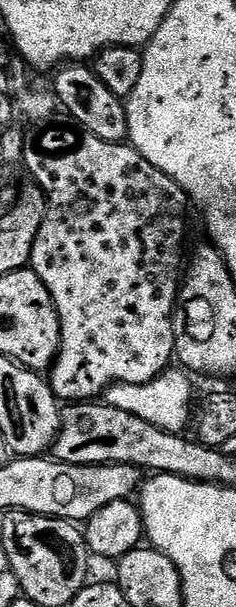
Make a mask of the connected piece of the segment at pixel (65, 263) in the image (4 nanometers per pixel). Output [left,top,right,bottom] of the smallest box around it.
[20,121,188,404]

